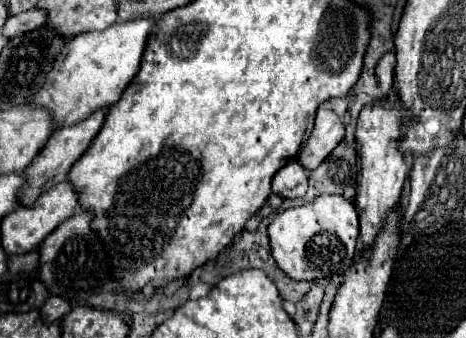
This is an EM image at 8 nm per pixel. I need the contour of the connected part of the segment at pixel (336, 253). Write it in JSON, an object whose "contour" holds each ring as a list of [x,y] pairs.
{"contour":[[[338,194],[318,196],[304,206],[288,208],[278,214],[268,226],[268,238],[276,264],[292,280],[330,280],[348,270],[356,256],[356,208]]]}

